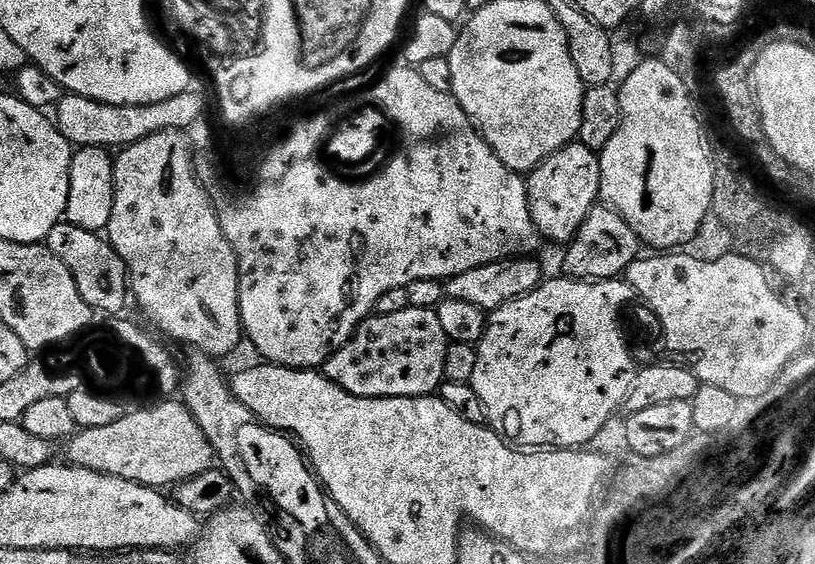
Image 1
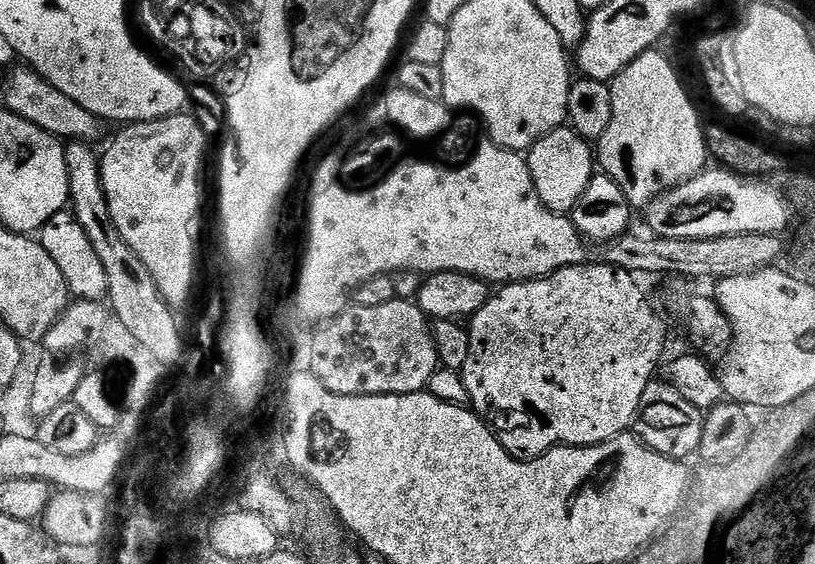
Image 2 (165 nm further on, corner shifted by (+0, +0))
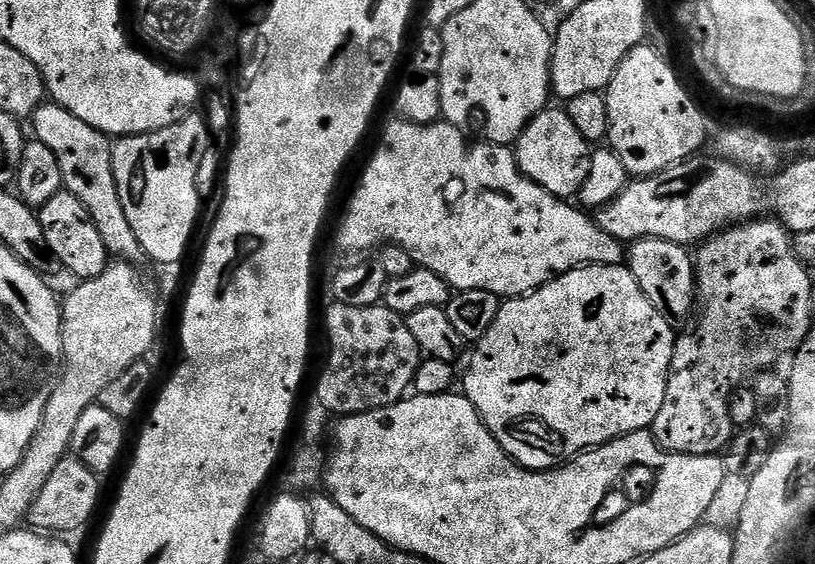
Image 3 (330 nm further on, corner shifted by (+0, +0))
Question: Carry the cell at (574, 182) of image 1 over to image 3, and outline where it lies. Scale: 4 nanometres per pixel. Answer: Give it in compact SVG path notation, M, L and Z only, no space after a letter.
M549 106L538 113L516 139L514 151L522 174L542 186L542 190L561 198L579 197L582 182L586 182L586 174L590 174L593 149L588 140L578 134L563 107Z

